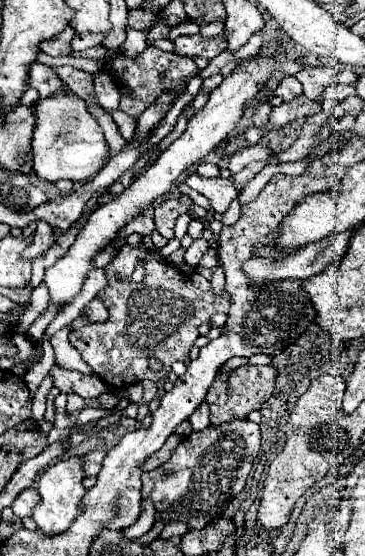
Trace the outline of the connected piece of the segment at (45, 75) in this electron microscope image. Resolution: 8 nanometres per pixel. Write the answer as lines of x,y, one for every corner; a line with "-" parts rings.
32,63
30,67
30,79
28,87
38,89
40,97
50,97
60,91
70,91
68,85
58,77
52,65
42,65
42,63

